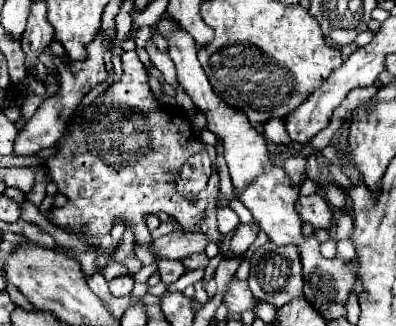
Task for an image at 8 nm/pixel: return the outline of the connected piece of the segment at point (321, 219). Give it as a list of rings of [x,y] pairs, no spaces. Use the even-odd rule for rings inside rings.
[[[319,194],[301,196],[295,206],[297,206],[297,212],[301,214],[301,220],[307,220],[313,228],[329,230],[331,210],[329,210],[329,204],[325,202],[323,196],[319,196]]]

